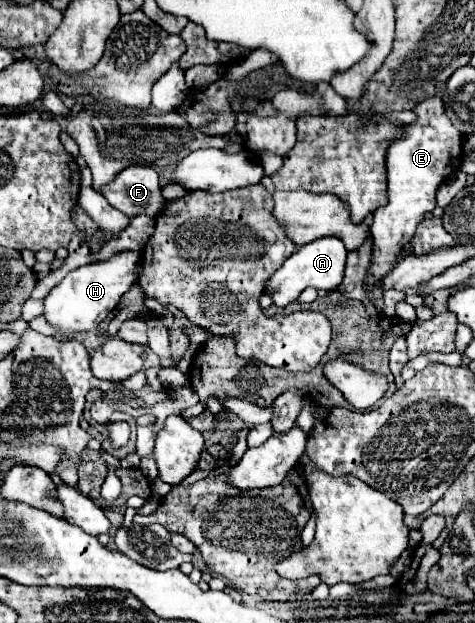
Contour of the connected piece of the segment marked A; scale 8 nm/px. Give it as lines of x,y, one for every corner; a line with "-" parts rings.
321,237
315,239
303,247
299,247
265,283
265,293
273,297
273,303
277,307
285,307
287,303
297,301
303,289
315,287
315,289
325,289
333,291
341,285
343,279
343,269
345,269
345,257
347,249
337,237

